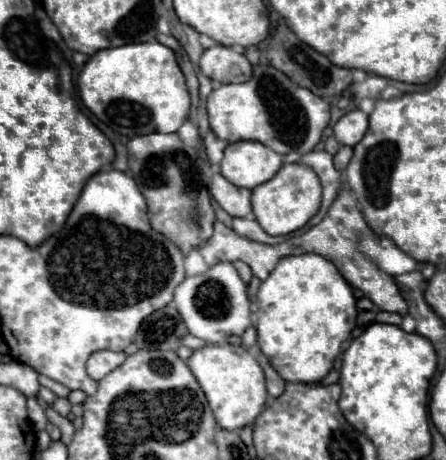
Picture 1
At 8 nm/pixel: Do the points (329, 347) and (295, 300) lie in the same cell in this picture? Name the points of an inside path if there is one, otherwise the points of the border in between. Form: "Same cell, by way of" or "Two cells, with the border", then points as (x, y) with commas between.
Same cell, by way of (310, 346)

